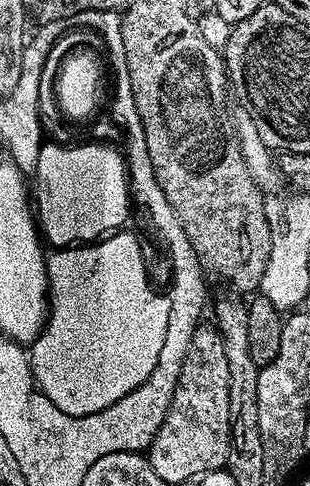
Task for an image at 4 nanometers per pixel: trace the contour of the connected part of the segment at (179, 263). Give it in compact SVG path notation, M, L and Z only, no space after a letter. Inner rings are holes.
M140 117L136 120L132 118L132 131L129 131L124 139L134 139L134 151L138 151L138 155L124 155L133 202L146 207L151 221L158 226L158 231L162 234L167 249L170 250L170 263L174 266L174 280L171 281L168 289L171 312L168 313L164 345L161 346L159 360L156 361L156 367L152 369L151 375L138 388L132 389L111 407L92 416L86 416L86 423L82 423L82 427L74 423L74 431L82 431L82 439L78 439L78 443L82 443L82 463L95 463L108 453L117 451L142 453L149 448L168 413L173 394L176 392L177 379L180 377L185 354L188 353L189 341L192 340L193 331L200 325L201 319L198 318L202 315L202 302L206 299L206 283L208 284L207 276L196 257L196 249L192 249L172 205L168 205L168 197L164 197L164 189L160 189L156 181L152 161L148 155L142 155L142 146L146 142L144 125Z

